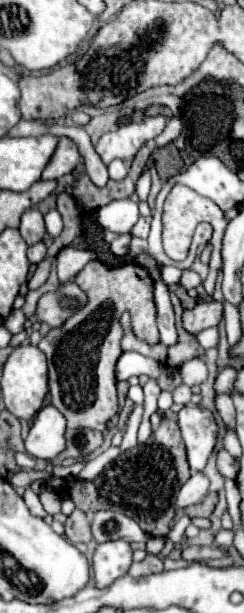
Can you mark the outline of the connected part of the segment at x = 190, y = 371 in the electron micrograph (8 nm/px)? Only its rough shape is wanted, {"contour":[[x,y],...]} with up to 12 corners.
{"contour":[[201,358],[181,366],[187,386],[201,384],[207,378],[207,366]]}

